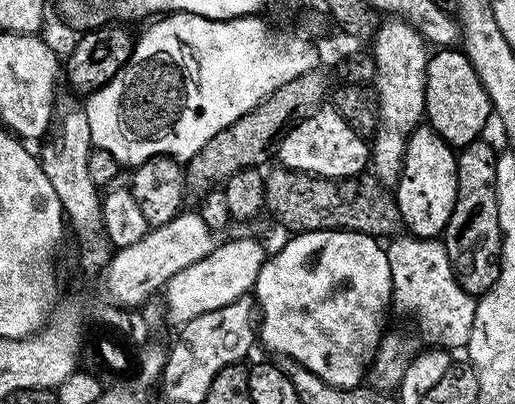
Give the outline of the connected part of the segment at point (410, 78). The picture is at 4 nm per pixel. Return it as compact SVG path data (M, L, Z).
M388 18L375 29L370 53L376 64L374 95L378 123L370 140L370 164L376 173L375 179L384 186L394 186L400 180L400 171L404 161L404 151L408 139L415 128L421 127L425 119L424 103L426 94L426 66L430 48L404 19Z

